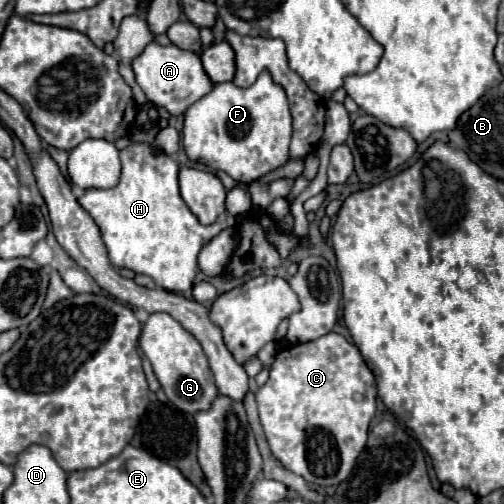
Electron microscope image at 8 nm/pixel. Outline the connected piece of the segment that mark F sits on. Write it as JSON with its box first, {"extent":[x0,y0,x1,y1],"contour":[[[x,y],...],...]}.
{"extent":[183,70,293,184],"contour":[[[263,70],[257,82],[251,84],[249,88],[239,88],[233,82],[215,84],[209,94],[191,104],[183,120],[183,148],[189,160],[205,164],[209,170],[223,170],[233,180],[249,184],[289,162],[291,132],[293,132],[293,118],[287,94],[279,84],[273,82],[269,70]]]}

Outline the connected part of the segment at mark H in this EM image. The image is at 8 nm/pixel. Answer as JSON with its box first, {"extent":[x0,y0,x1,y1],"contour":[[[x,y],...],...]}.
{"extent":[79,144,237,292],"contour":[[[131,144],[121,150],[121,164],[121,180],[115,188],[89,188],[79,198],[79,204],[99,226],[113,266],[151,276],[163,290],[189,292],[199,272],[197,256],[201,248],[237,220],[223,212],[213,226],[203,226],[179,196],[179,166],[165,154],[153,156],[149,144]]]}

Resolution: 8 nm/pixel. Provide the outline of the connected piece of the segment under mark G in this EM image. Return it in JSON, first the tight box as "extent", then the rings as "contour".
{"extent":[139,312,217,414],"contour":[[[153,312],[149,320],[143,324],[139,336],[141,352],[149,358],[161,388],[165,390],[171,404],[187,414],[205,412],[217,398],[217,386],[213,380],[213,372],[209,372],[207,356],[199,344],[199,340],[189,334],[173,316],[167,312]]]}

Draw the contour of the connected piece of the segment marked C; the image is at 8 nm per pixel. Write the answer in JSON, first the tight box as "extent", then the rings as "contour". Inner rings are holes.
{"extent":[255,332,377,486],"contour":[[[329,332],[309,344],[281,348],[269,380],[255,394],[259,418],[275,458],[317,486],[343,482],[365,448],[377,386],[355,344]]]}

